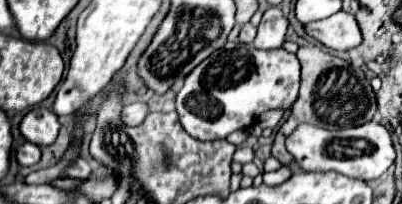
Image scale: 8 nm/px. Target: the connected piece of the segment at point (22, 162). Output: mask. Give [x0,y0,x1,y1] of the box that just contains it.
[16,143,42,167]

